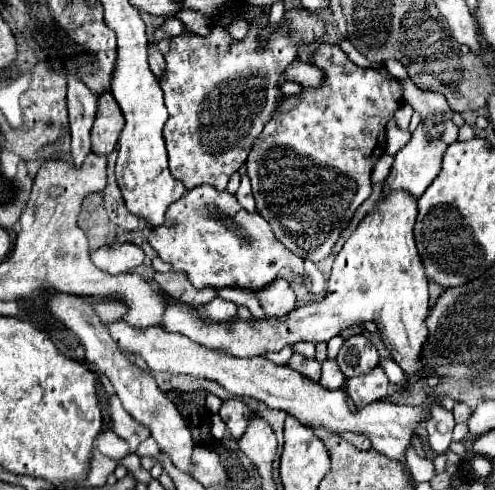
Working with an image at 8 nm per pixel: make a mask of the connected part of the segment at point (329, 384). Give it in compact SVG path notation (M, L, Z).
M334 359L322 361L322 375L320 375L320 385L326 389L338 389L344 383L344 375Z

